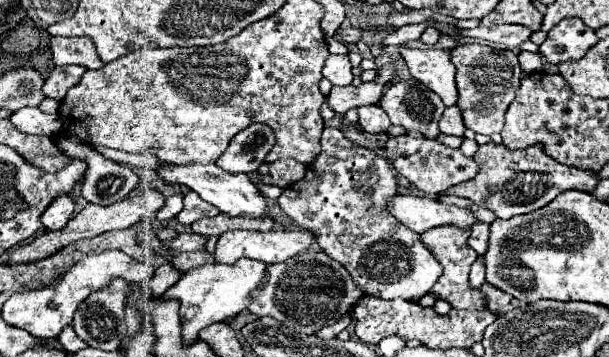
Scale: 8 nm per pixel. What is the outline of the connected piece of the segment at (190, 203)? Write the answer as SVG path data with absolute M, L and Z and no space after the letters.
M187 193L185 195L185 207L183 211L175 217L177 223L181 225L191 225L193 221L197 219L203 219L203 217L215 217L219 213L219 209L215 209L213 205L207 205L197 193Z

